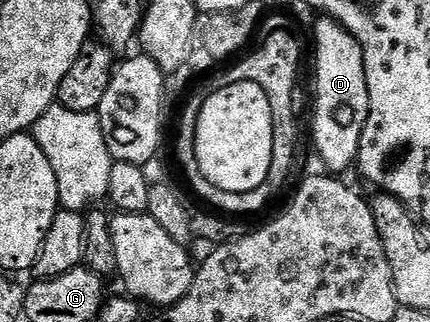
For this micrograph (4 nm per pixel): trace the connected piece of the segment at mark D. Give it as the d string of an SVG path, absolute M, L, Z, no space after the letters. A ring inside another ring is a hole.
M323 20L316 25L316 114L312 117L312 137L328 168L325 170L340 175L343 169L351 165L353 168L360 156L360 136L368 118L368 88L362 47L339 21Z

